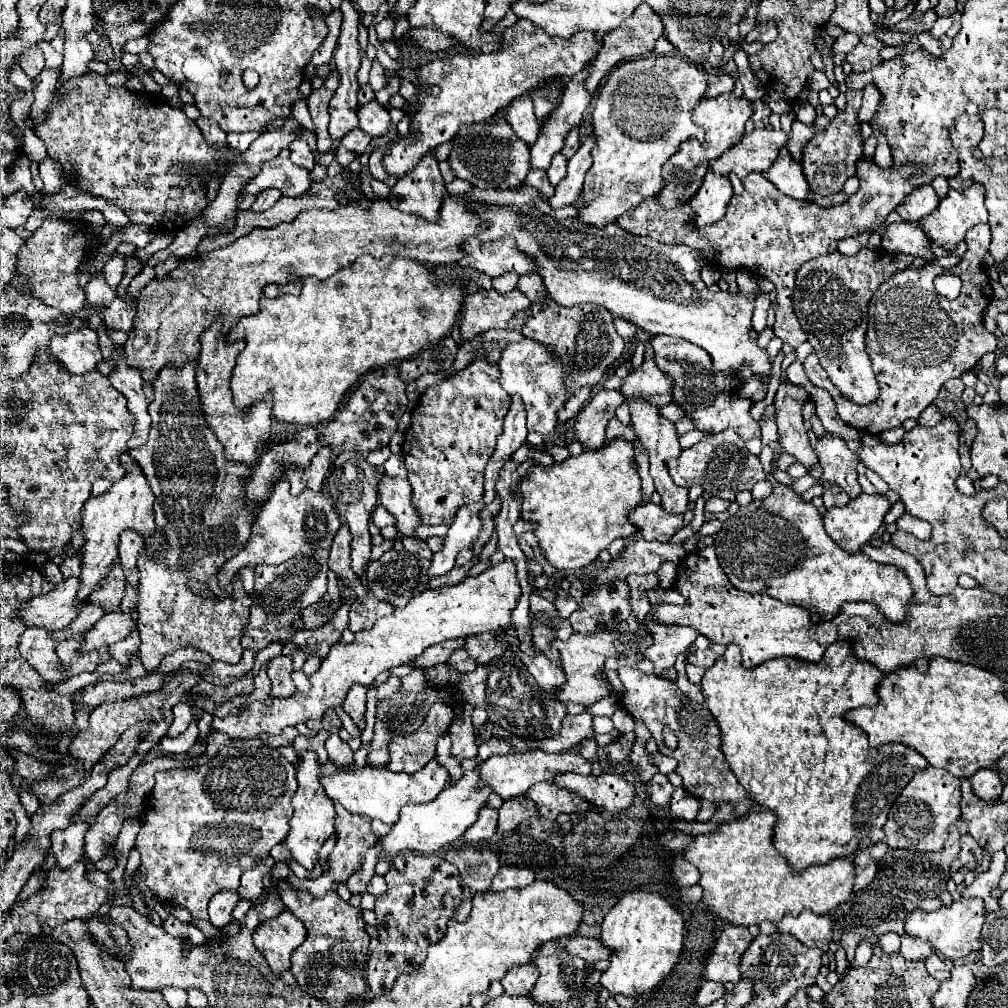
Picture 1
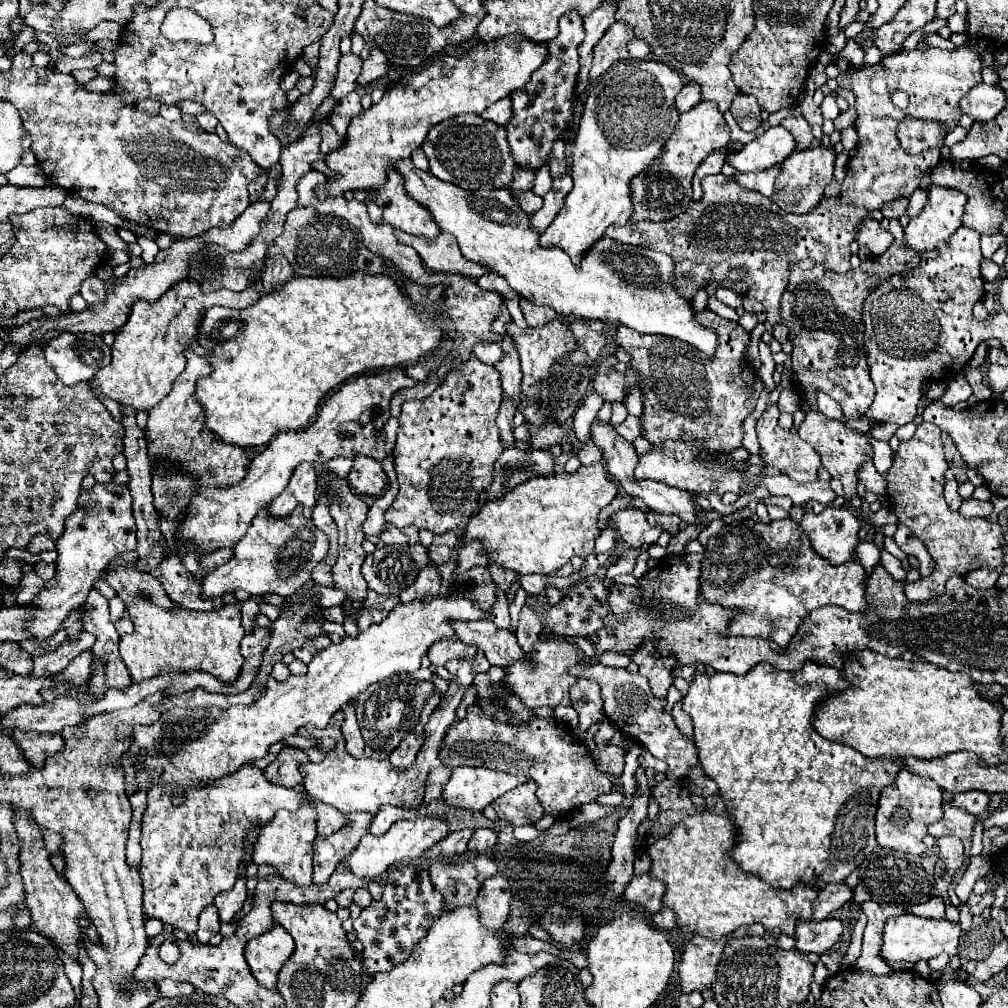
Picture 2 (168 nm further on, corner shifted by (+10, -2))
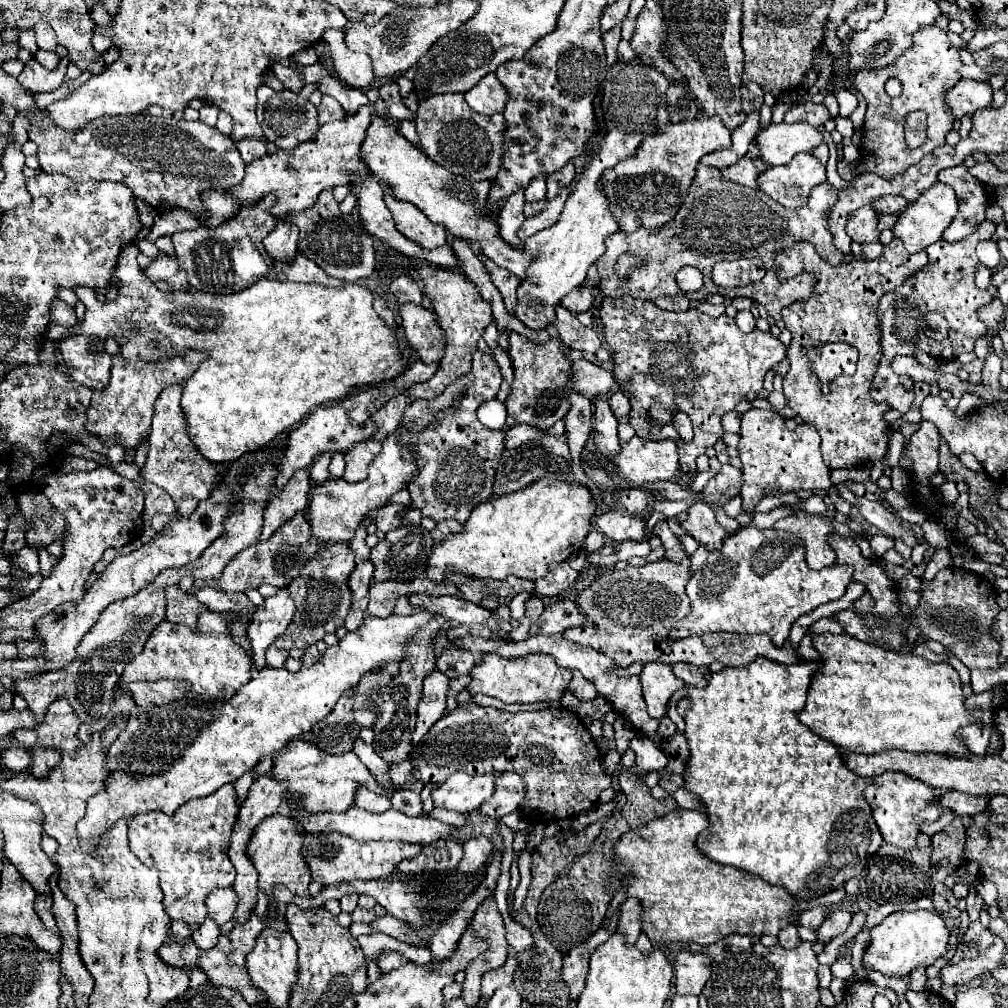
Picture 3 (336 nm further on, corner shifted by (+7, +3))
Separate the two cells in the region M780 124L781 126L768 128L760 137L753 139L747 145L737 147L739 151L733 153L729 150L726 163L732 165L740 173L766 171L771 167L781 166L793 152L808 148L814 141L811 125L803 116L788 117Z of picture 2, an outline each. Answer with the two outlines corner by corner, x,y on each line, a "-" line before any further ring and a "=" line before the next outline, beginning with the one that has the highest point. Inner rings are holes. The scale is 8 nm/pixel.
793,116
783,119
781,126
785,127
796,140
796,151
802,151
814,141
814,135
810,123
803,116
=
770,127
760,137
737,149
735,153
729,150
726,157
726,163
737,172
766,171
781,166
796,151
796,140
785,127

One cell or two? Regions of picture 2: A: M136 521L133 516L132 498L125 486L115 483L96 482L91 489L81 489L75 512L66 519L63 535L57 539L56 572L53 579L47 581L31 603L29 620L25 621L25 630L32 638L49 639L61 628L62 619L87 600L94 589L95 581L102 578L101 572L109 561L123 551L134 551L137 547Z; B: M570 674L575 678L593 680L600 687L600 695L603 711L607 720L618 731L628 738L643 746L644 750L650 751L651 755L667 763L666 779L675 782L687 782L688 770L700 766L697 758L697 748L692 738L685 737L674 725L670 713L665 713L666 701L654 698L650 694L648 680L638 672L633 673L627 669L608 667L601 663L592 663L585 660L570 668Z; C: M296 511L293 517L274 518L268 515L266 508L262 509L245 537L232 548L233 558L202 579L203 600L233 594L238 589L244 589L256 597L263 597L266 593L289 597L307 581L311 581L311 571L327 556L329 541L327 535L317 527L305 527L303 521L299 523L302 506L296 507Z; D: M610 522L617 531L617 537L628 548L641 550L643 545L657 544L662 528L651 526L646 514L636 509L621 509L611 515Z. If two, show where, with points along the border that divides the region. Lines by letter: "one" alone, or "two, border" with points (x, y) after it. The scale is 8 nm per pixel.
A: one
B: one
C: one
D: one

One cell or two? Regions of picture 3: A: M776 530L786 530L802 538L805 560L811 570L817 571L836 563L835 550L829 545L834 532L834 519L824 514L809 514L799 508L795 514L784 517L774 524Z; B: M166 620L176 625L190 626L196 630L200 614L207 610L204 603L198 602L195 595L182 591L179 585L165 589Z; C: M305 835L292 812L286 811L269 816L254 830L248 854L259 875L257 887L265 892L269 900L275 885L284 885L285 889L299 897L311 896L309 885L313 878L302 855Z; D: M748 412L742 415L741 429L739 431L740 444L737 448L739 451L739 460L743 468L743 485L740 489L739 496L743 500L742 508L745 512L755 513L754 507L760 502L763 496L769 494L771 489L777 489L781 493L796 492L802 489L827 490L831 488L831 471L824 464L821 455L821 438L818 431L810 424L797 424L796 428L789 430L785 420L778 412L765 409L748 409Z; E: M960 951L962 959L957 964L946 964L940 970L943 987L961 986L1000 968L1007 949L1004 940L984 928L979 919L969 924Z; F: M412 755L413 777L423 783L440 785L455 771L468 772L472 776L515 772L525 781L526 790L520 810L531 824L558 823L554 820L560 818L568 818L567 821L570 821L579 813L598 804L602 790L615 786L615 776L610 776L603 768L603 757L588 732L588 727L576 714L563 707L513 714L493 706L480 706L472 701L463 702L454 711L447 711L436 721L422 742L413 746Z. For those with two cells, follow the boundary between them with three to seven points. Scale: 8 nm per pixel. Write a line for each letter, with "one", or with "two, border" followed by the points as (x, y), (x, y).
A: one
B: one
C: one
D: one
E: one
F: one

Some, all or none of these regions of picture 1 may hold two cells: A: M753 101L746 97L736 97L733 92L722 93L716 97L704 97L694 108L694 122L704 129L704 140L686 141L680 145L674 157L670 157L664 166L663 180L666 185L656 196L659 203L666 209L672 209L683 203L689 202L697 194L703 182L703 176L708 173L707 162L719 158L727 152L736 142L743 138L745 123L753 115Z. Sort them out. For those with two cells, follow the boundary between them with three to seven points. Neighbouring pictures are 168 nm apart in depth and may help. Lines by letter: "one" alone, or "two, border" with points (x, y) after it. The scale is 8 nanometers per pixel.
A: one

